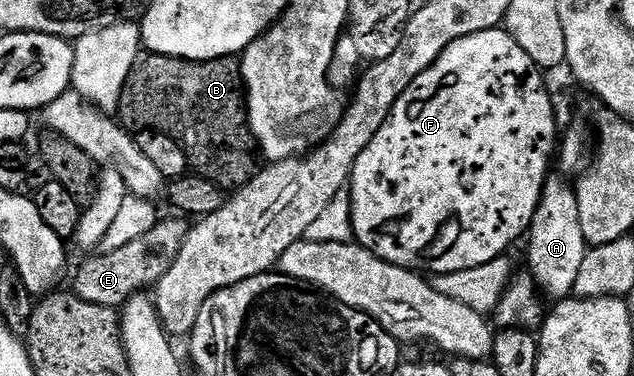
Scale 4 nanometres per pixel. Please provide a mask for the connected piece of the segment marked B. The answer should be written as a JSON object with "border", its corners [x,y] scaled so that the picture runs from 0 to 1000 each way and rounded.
{"border":[[[221,144],[213,181],[200,207],[185,316],[208,354],[252,348],[273,362],[279,386],[292,396],[297,447],[306,463],[323,471],[353,503],[385,497],[412,452],[412,412],[405,399],[402,356],[390,319],[386,229],[375,154],[304,160],[265,146]]]}

